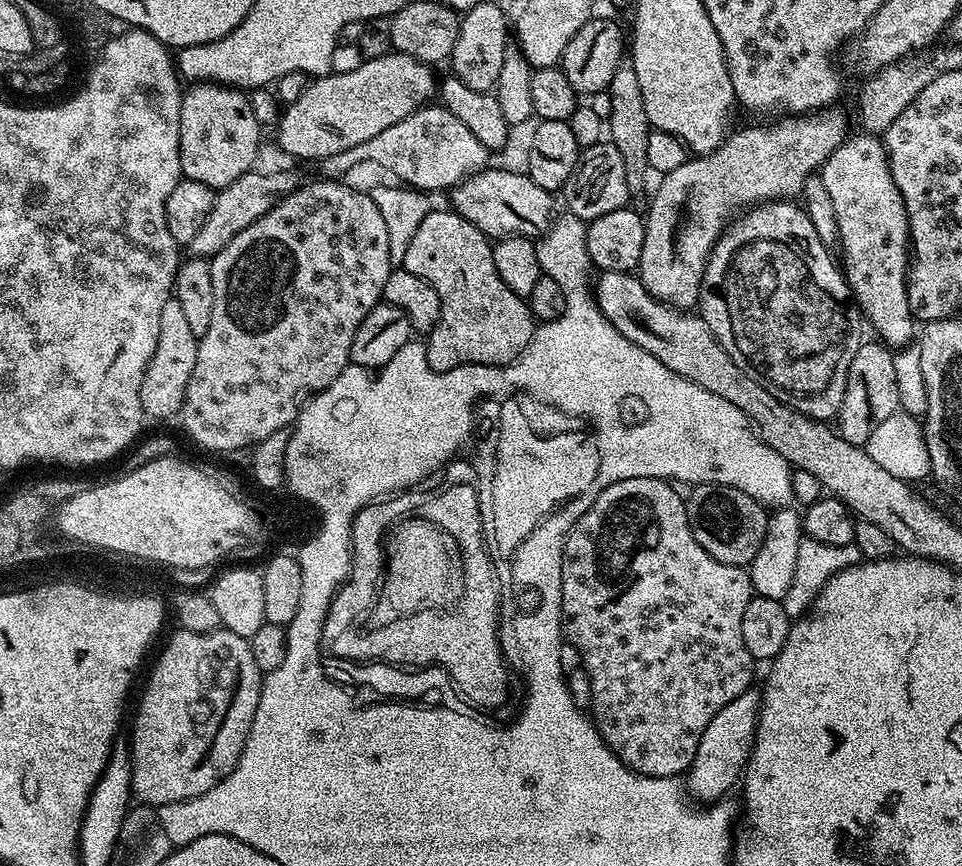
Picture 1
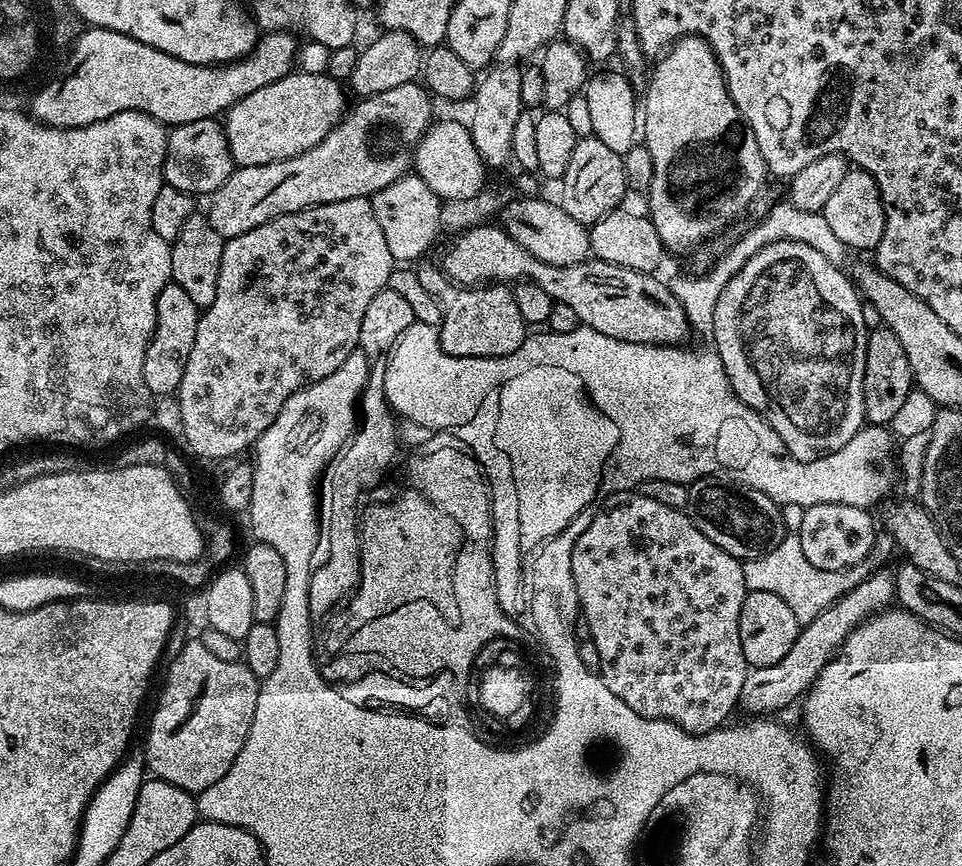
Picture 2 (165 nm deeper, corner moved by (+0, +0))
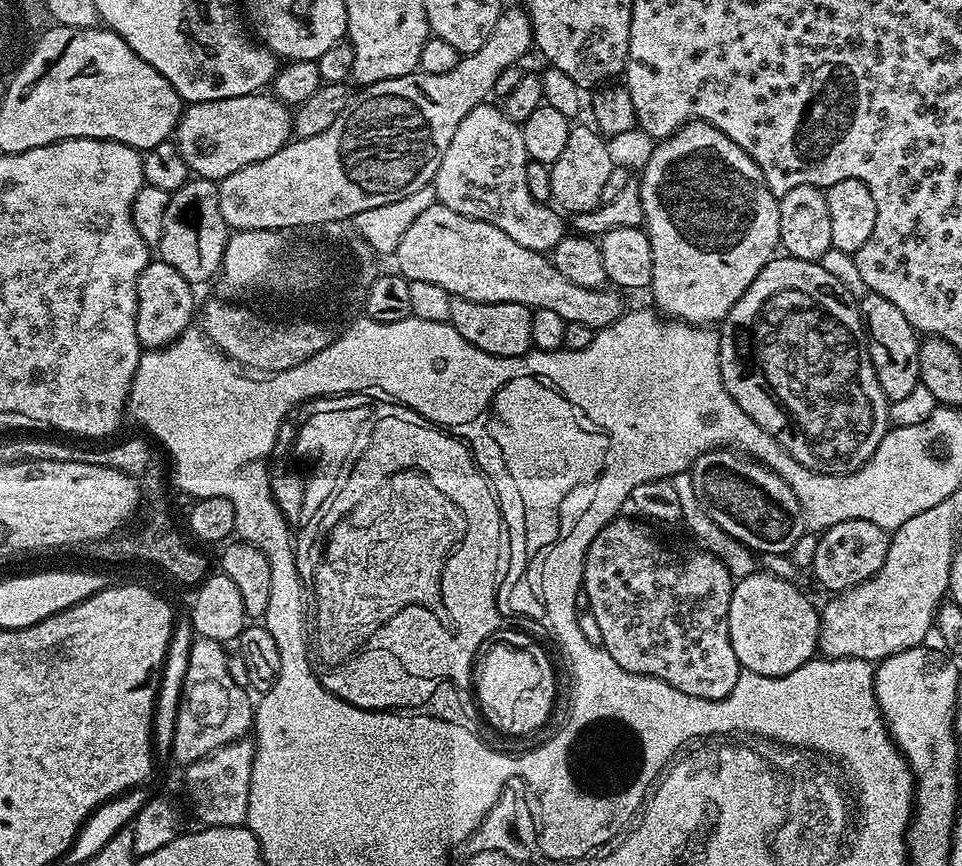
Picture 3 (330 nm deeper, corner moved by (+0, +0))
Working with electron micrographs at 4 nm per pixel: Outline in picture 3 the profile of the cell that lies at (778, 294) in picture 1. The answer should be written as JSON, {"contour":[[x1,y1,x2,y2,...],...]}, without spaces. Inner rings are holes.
{"contour":[[787,254,777,255,760,271,758,278,750,282,742,298,734,302,730,314,726,314,726,318,719,321,718,331,720,333,720,373,726,390,732,395,734,402,738,402,738,406,742,406,742,410,746,410,746,414,750,414,750,418,758,422,762,430,766,430,766,434,774,437,784,447,785,452,789,452,795,460,802,462,802,466,813,468,814,471,822,474,845,476,848,472,857,472,875,454,878,450,878,442,882,442,882,438,890,427,888,423,890,402,886,394,882,394,882,386,878,386,878,374,874,374,874,366,870,362,868,341,864,334,864,324,860,321,857,297,852,296,850,290,846,290,846,286,842,286,842,282,838,282,838,278,830,274,830,270,826,270,814,260,799,260]]}

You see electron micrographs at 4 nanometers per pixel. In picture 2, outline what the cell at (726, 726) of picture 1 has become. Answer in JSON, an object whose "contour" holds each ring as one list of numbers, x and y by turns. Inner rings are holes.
{"contour":[[876,570,859,582,849,593,842,594,826,610,822,610,808,625,801,627,794,646,790,646,786,658,782,662,774,662,774,666,762,666,751,669,742,682,742,694,739,707,745,708,748,714,756,718,768,718,780,714,783,708,799,701,807,693,818,674,822,674,825,666,836,657,846,637,856,629,856,626,869,616,885,611,893,603,896,595,896,582,893,573,888,570]]}

